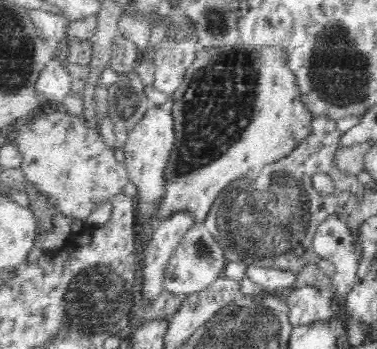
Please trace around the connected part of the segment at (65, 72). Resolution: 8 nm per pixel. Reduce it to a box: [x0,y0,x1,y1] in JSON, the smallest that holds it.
[34,56,71,104]

